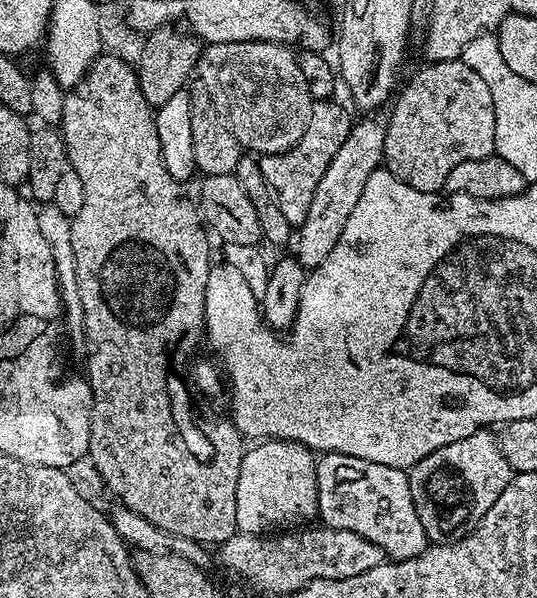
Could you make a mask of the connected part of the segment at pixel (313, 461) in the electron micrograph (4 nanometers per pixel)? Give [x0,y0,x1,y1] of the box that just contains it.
[235,439,318,535]

